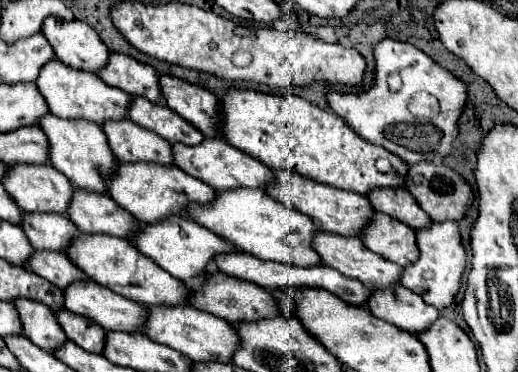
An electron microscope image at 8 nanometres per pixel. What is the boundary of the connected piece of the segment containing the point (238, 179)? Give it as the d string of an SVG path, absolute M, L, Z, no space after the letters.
M206 138L200 146L180 146L180 144L174 144L172 152L176 154L176 166L180 170L184 170L186 174L206 182L216 192L238 190L238 188L266 188L266 186L276 184L276 176L274 176L274 172L268 166L260 164L250 154L234 148L226 140Z

